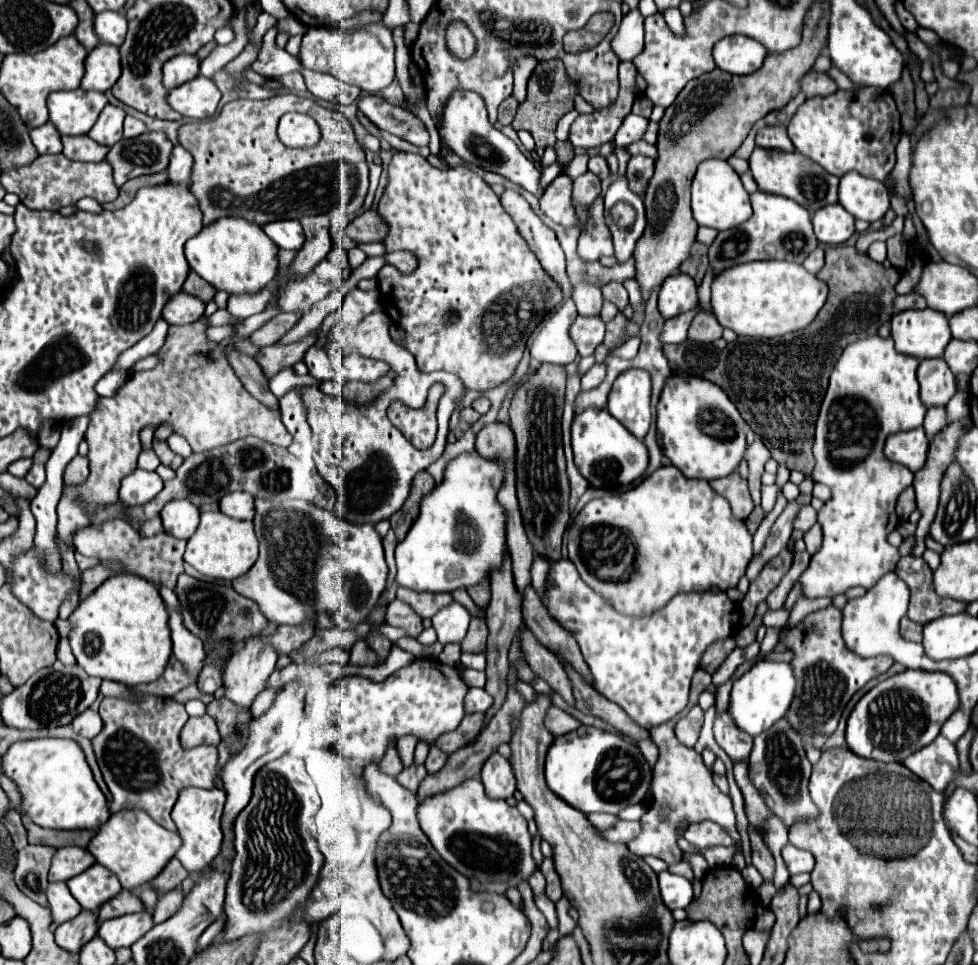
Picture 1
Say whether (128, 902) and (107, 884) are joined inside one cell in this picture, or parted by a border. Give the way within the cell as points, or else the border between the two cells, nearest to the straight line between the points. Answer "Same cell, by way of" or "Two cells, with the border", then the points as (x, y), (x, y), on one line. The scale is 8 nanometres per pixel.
Two cells, with the border (98, 912), (100, 910), (100, 907), (102, 907), (104, 903), (111, 901), (122, 890)

